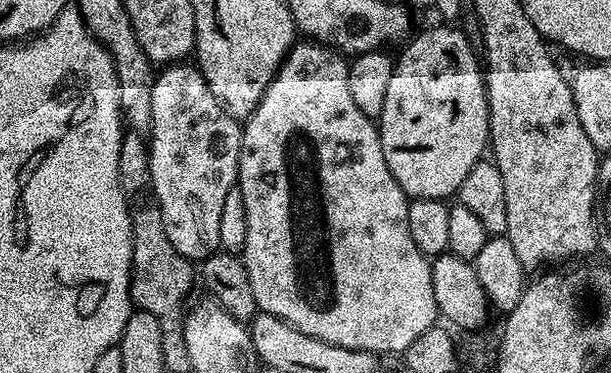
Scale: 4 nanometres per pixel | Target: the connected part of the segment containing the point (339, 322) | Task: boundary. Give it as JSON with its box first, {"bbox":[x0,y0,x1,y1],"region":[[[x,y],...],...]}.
{"bbox":[236,42,439,354],"region":[[[316,42],[294,43],[289,49],[289,55],[281,63],[280,70],[267,86],[259,106],[244,121],[236,183],[236,187],[243,190],[243,206],[247,206],[247,242],[243,259],[260,311],[271,314],[277,320],[285,320],[292,328],[298,328],[303,334],[319,338],[331,346],[378,354],[403,354],[407,346],[415,342],[415,338],[422,336],[439,320],[435,290],[431,290],[431,260],[422,254],[419,246],[415,246],[415,238],[411,238],[411,230],[407,227],[409,200],[399,182],[395,182],[391,170],[387,170],[378,125],[367,114],[363,114],[363,110],[359,110],[359,106],[355,106],[355,101],[351,99],[351,89],[347,86],[348,73],[349,66],[342,53]]]}

